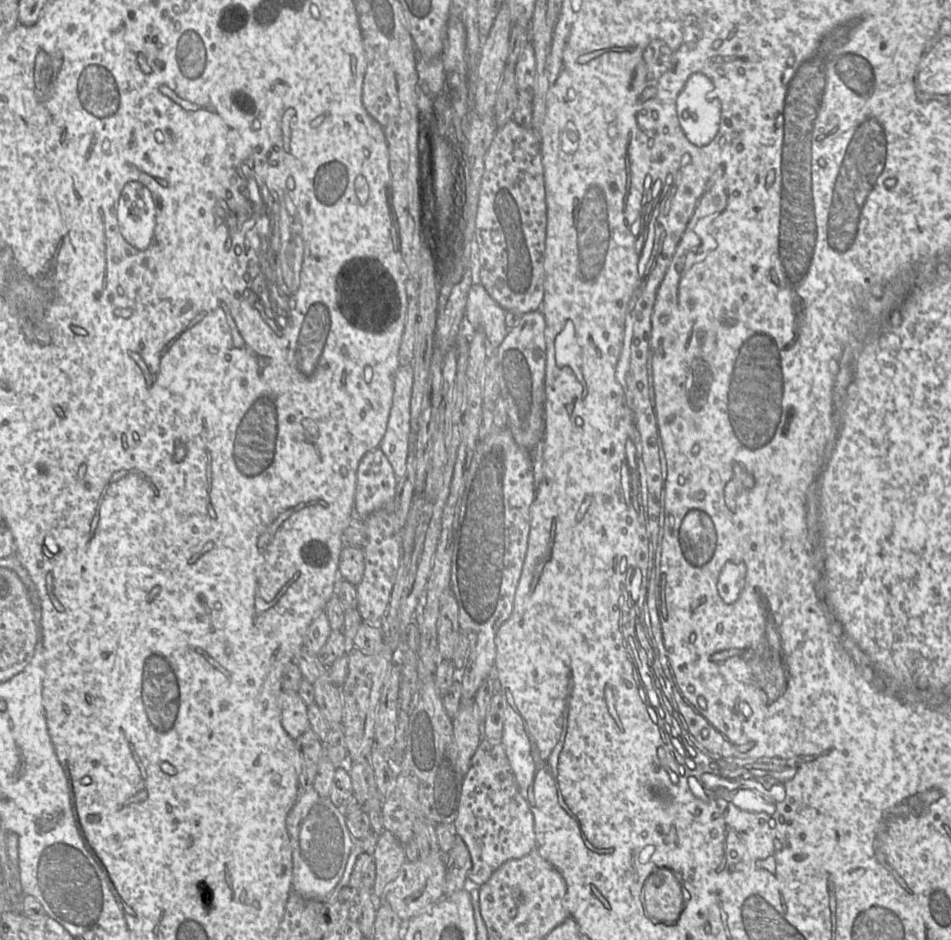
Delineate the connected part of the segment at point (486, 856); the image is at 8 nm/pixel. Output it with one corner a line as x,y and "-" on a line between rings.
482,739
464,776
458,815
452,825
456,836
466,844
472,861
468,880
472,885
481,886
495,870
511,859
519,859
537,849
534,816
522,797
509,764
505,749
501,743
491,743

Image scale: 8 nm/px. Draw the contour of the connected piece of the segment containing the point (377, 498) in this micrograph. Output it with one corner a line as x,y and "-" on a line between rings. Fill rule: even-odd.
377,447
367,452
357,469
354,513
364,519
385,509
390,509
395,500
398,478
393,468

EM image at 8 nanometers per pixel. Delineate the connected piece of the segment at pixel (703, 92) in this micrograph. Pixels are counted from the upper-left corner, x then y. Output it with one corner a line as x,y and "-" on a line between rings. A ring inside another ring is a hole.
702,73
692,74
676,100
680,126
696,146
706,146
716,137
721,119
721,101
714,82

